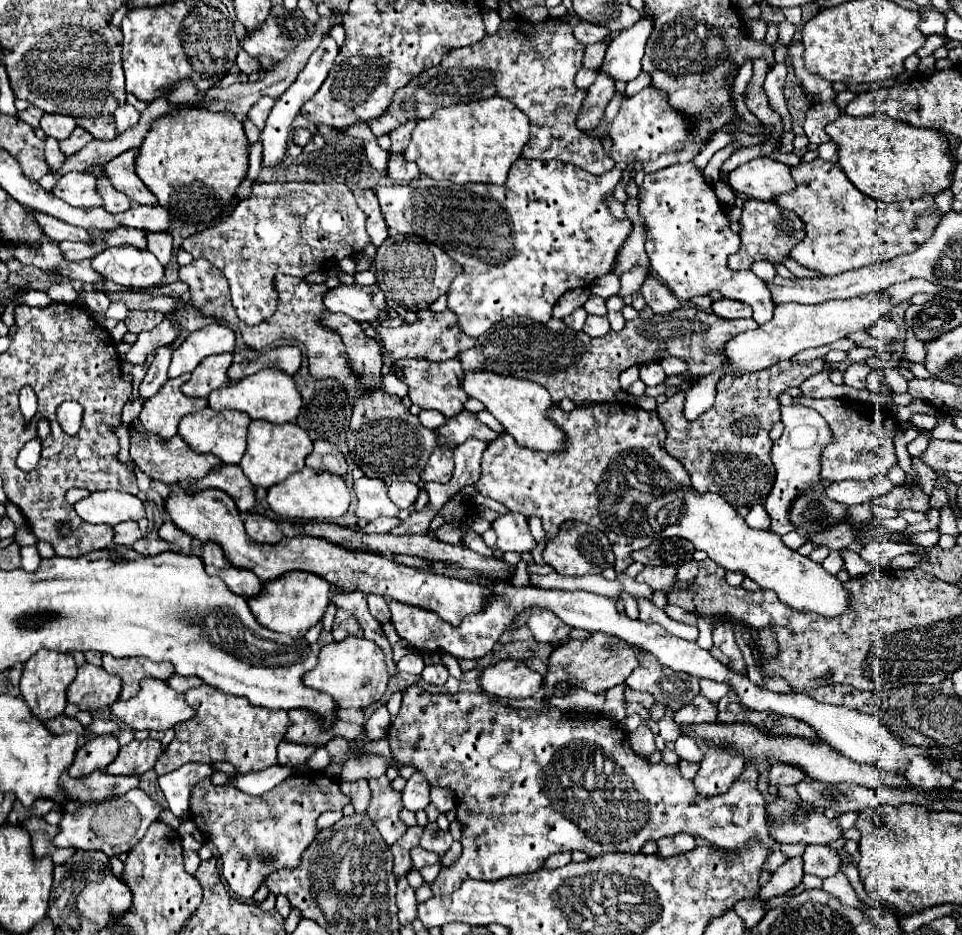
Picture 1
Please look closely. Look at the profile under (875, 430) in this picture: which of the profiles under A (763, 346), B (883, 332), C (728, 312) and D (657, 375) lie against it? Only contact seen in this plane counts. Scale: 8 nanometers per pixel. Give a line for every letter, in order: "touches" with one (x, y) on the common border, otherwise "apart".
A: apart
B: apart
C: apart
D: apart

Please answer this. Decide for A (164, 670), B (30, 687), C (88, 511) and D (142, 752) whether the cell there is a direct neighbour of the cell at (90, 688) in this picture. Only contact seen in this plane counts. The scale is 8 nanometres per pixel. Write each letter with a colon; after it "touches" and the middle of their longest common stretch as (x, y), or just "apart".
A: touches (118, 676)
B: touches (70, 683)
C: apart
D: apart

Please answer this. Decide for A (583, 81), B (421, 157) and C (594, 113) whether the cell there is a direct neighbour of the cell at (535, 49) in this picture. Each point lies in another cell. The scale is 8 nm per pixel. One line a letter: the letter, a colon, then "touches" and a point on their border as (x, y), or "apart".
A: touches (575, 82)
B: touches (484, 99)
C: touches (579, 114)

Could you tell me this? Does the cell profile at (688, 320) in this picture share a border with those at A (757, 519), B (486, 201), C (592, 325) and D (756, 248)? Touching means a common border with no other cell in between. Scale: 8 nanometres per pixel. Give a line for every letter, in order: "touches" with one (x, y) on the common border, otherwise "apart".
A: apart
B: touches (515, 317)
C: touches (594, 336)
D: apart

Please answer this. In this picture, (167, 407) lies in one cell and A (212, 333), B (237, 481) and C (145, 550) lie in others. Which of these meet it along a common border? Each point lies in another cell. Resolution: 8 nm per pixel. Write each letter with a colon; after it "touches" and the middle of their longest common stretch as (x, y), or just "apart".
A: touches (179, 376)
B: apart
C: apart

